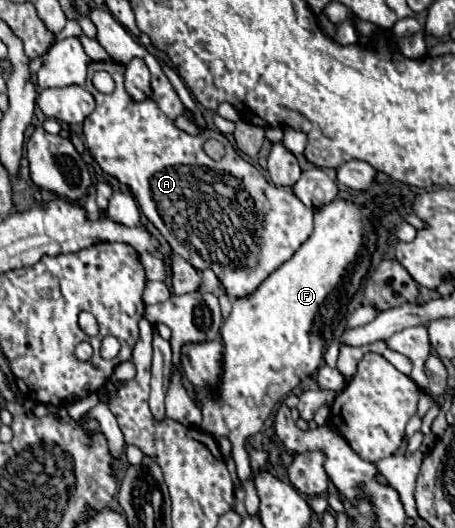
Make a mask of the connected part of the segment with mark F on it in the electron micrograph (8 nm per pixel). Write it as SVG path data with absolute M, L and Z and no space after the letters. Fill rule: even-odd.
M336 199L314 213L314 233L302 243L302 247L290 257L290 261L282 263L250 297L234 299L232 313L224 321L220 335L222 335L222 377L216 387L212 389L194 389L194 401L202 409L202 431L210 433L214 439L228 437L234 445L234 463L238 469L238 477L244 485L248 475L252 473L248 455L244 451L244 443L250 435L258 433L264 427L274 405L288 395L302 377L308 377L318 369L322 363L322 351L328 341L332 339L332 327L336 317L344 317L346 307L352 295L358 291L368 265L370 253L374 251L376 237L370 217L374 215L376 207L358 207L344 199Z

